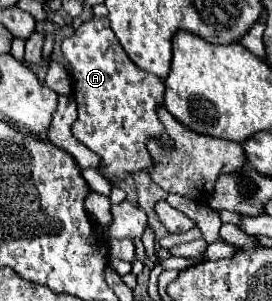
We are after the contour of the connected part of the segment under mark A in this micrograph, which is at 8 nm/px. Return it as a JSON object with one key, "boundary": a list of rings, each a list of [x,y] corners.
{"boundary":[[[93,17],[81,23],[71,37],[63,39],[61,53],[75,77],[73,97],[77,101],[77,121],[71,131],[79,143],[101,159],[99,175],[115,183],[137,171],[149,173],[155,161],[147,151],[147,141],[155,139],[167,149],[173,147],[171,137],[157,117],[157,107],[165,103],[163,79],[141,71],[127,57],[107,17]]]}

